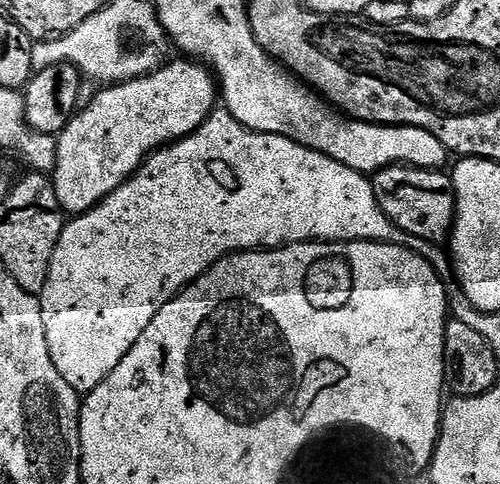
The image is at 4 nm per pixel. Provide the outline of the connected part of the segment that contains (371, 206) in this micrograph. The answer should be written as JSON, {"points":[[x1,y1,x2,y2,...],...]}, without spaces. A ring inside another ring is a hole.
{"points":[[217,108,189,137,183,137,173,145,157,149,151,157,144,160,138,172,125,185,114,190,89,213,73,216,65,224,58,239,58,247,54,247,54,259,50,259,48,286,38,294,42,307,42,327,46,327,46,347,54,359,54,367,58,367,58,375,62,375,62,379,66,379,66,383,70,383,70,387,74,387,77,393,91,393,94,387,98,387,98,383,108,378,114,367,118,367,118,363,122,363,130,347,134,347,138,335,142,335,142,331,150,327,154,315,158,315,158,311,162,311,166,303,173,301,191,281,199,279,214,263,218,263,229,253,246,253,249,249,281,249,284,245,297,245,303,241,386,241,393,245,402,245,406,241,408,249,425,257,436,268,437,273,448,275,453,272,449,254,445,250,443,253,440,250,443,248,437,242,427,241,413,233,407,234,406,237,406,234,385,215,374,195,372,182,365,174,354,171,330,159,325,153,314,151,280,133,259,133,248,129,227,109]]}

